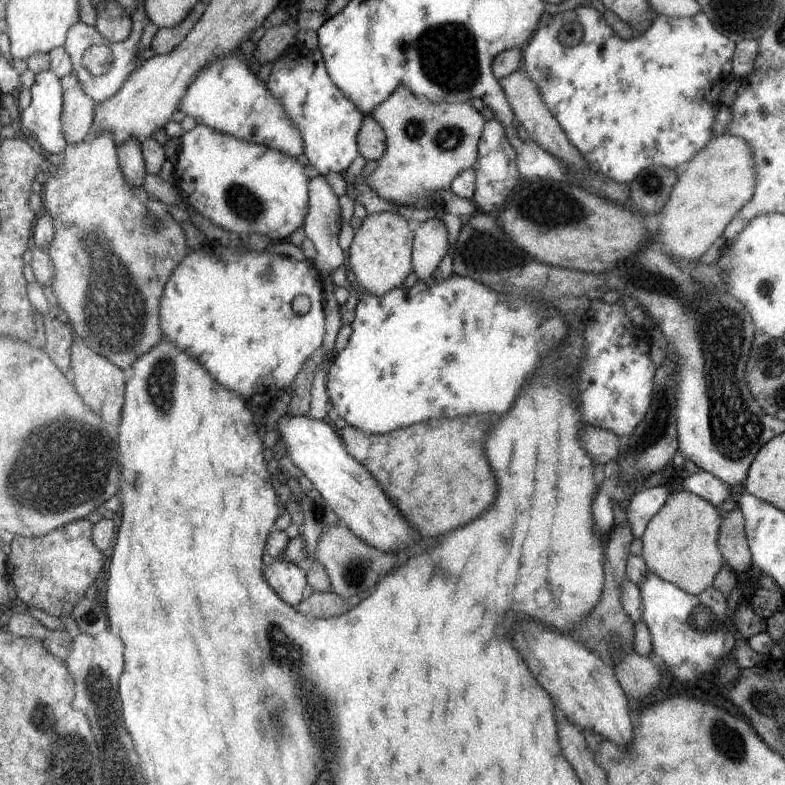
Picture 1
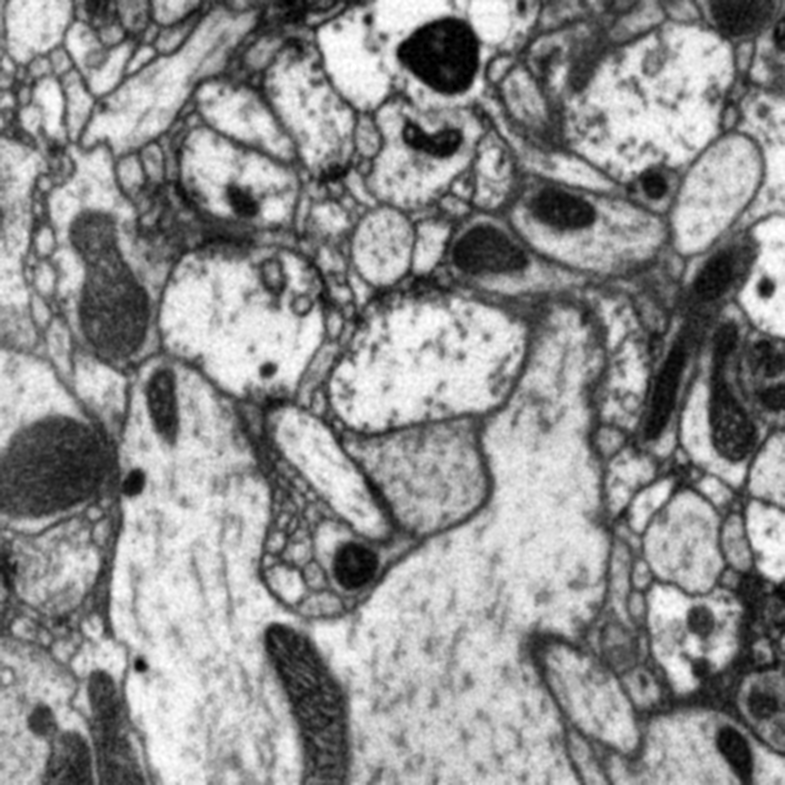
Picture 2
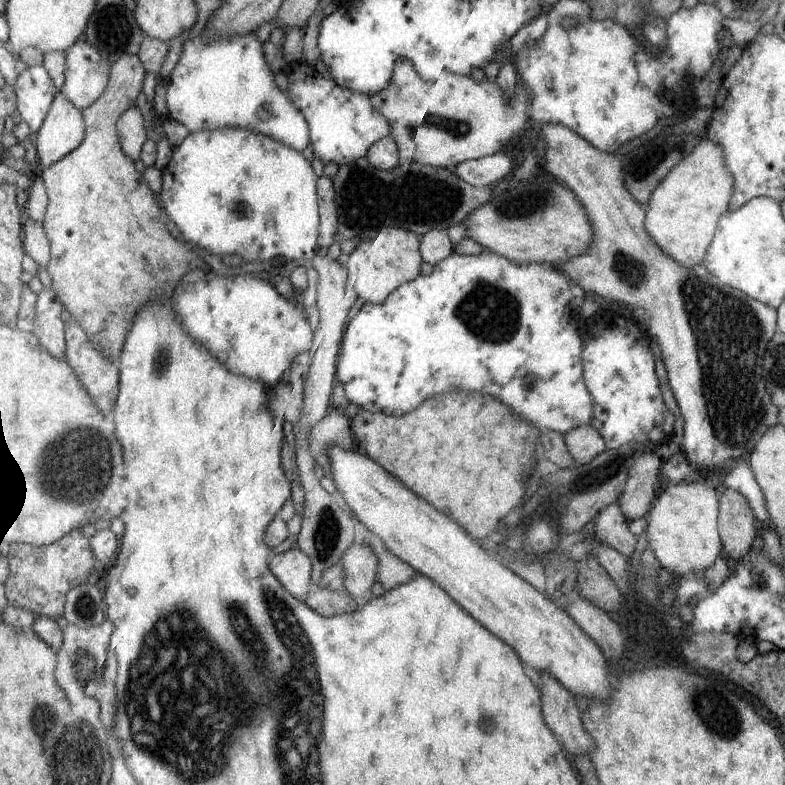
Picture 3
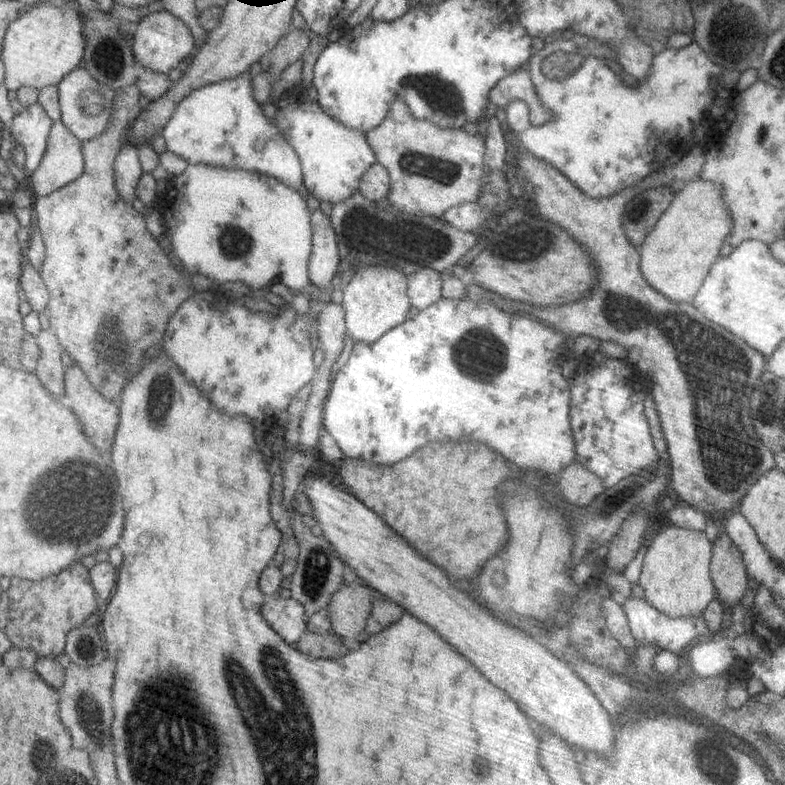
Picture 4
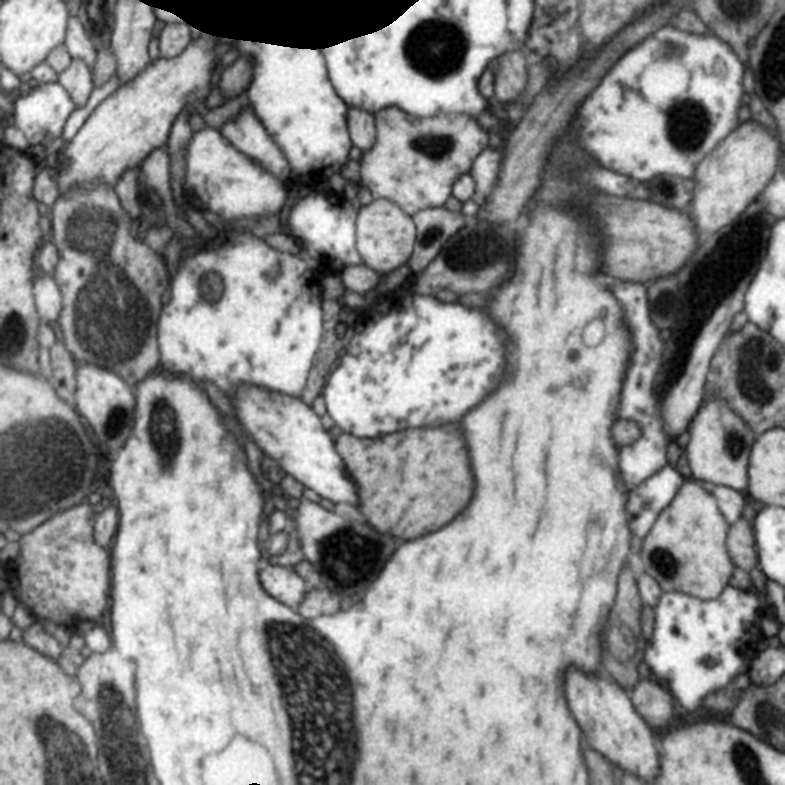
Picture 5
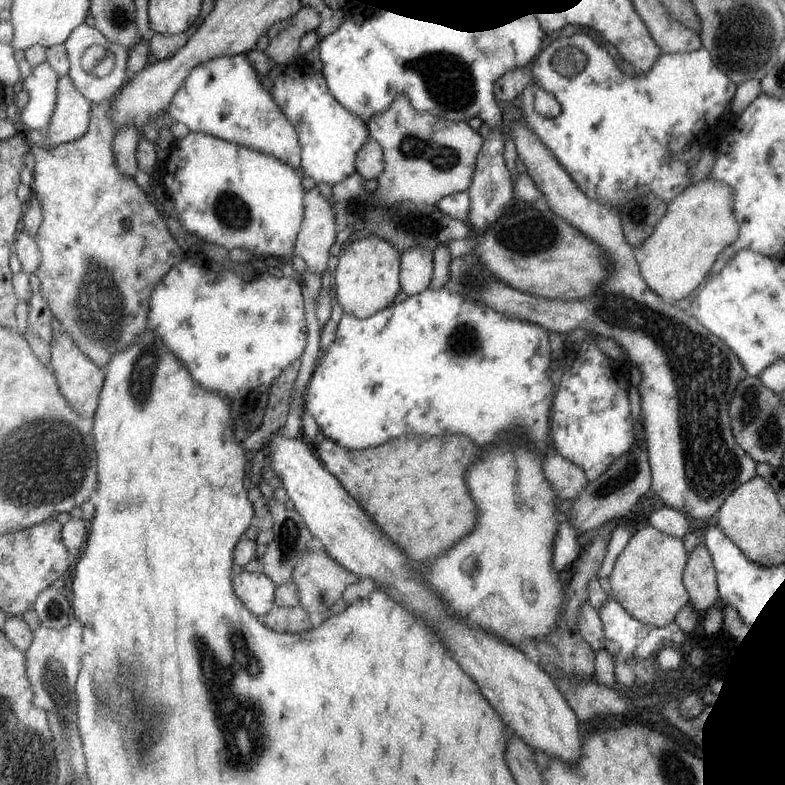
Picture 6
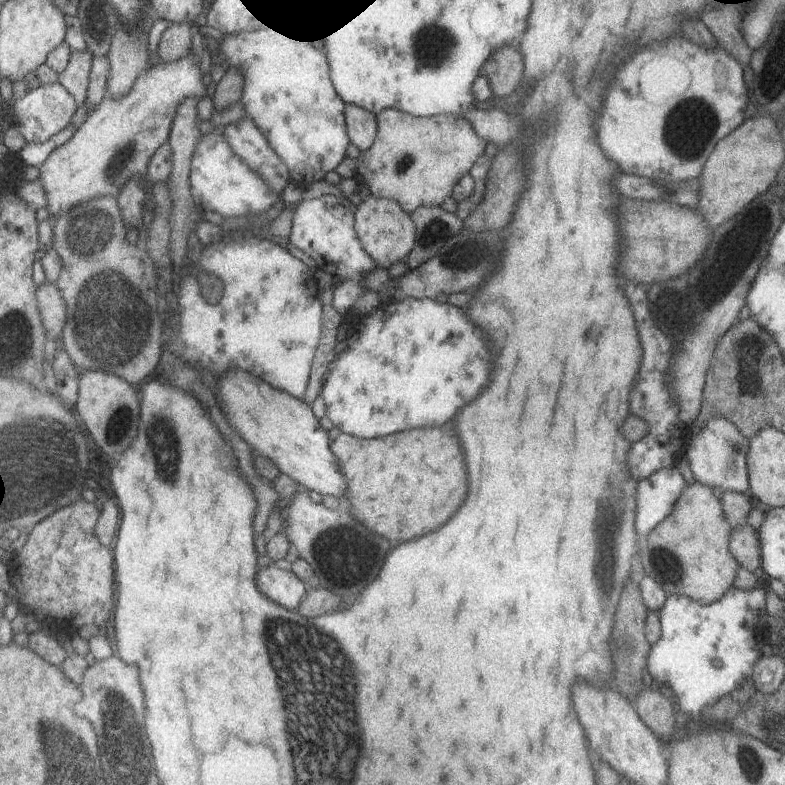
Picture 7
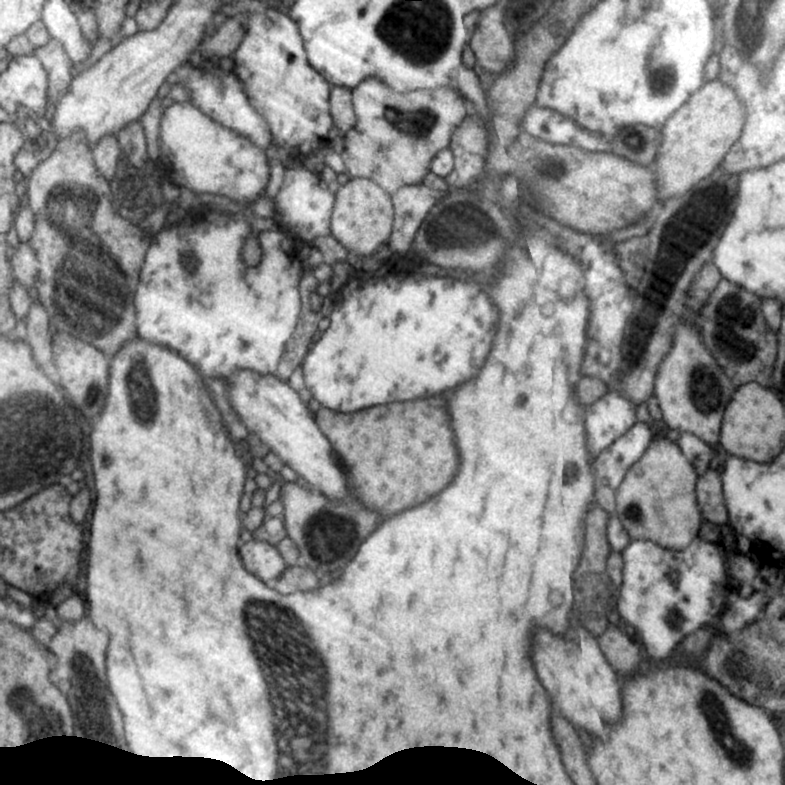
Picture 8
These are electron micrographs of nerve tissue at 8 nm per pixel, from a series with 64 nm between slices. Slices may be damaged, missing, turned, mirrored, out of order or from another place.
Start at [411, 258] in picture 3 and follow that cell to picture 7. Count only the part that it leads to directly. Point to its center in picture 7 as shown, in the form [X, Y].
[387, 233]

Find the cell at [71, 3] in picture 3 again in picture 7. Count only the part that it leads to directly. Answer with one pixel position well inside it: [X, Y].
[30, 27]

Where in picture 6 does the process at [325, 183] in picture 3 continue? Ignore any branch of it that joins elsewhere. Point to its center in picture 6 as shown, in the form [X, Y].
[318, 233]

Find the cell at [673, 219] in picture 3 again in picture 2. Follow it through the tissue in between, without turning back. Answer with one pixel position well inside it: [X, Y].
[714, 190]

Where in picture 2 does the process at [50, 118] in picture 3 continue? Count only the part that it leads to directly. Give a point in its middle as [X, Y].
[80, 104]

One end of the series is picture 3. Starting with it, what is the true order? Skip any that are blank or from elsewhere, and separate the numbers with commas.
3, 4, 6, 1, 2, 8, 5, 7

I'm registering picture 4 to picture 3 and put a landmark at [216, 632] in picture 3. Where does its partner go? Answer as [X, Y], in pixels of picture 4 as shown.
[209, 679]

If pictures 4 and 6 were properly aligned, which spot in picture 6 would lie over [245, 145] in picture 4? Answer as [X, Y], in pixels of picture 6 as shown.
[249, 116]

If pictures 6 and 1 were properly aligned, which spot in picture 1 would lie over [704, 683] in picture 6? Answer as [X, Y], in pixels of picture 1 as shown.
[743, 643]

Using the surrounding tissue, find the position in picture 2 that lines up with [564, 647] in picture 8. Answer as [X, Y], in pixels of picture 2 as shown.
[587, 671]

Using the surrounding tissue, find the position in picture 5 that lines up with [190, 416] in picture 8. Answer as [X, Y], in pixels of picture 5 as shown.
[212, 440]

